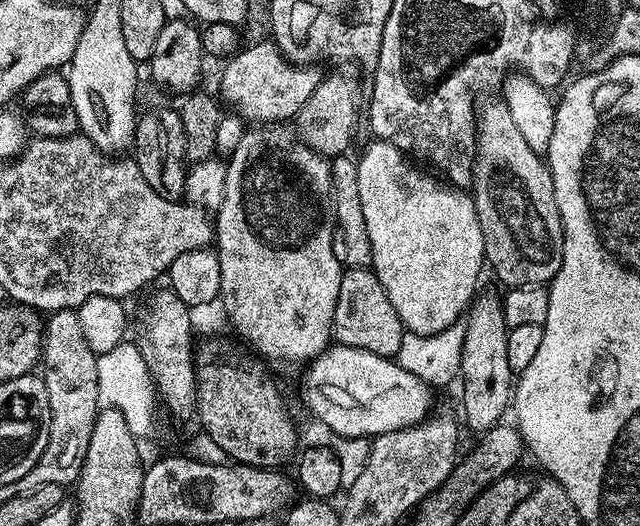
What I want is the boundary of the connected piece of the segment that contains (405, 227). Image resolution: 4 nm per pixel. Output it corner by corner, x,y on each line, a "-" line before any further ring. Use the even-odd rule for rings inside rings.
378,139
370,144
357,159
357,172
359,201
363,205
363,218
367,220
367,237
371,237
371,269
379,277
383,289
387,289
387,297
391,297
391,305
395,305
395,313
399,313
406,332
437,334
462,318
478,294
481,267
483,271
486,266
479,213
475,213
473,197
468,190
458,189
414,165
399,148
387,141

